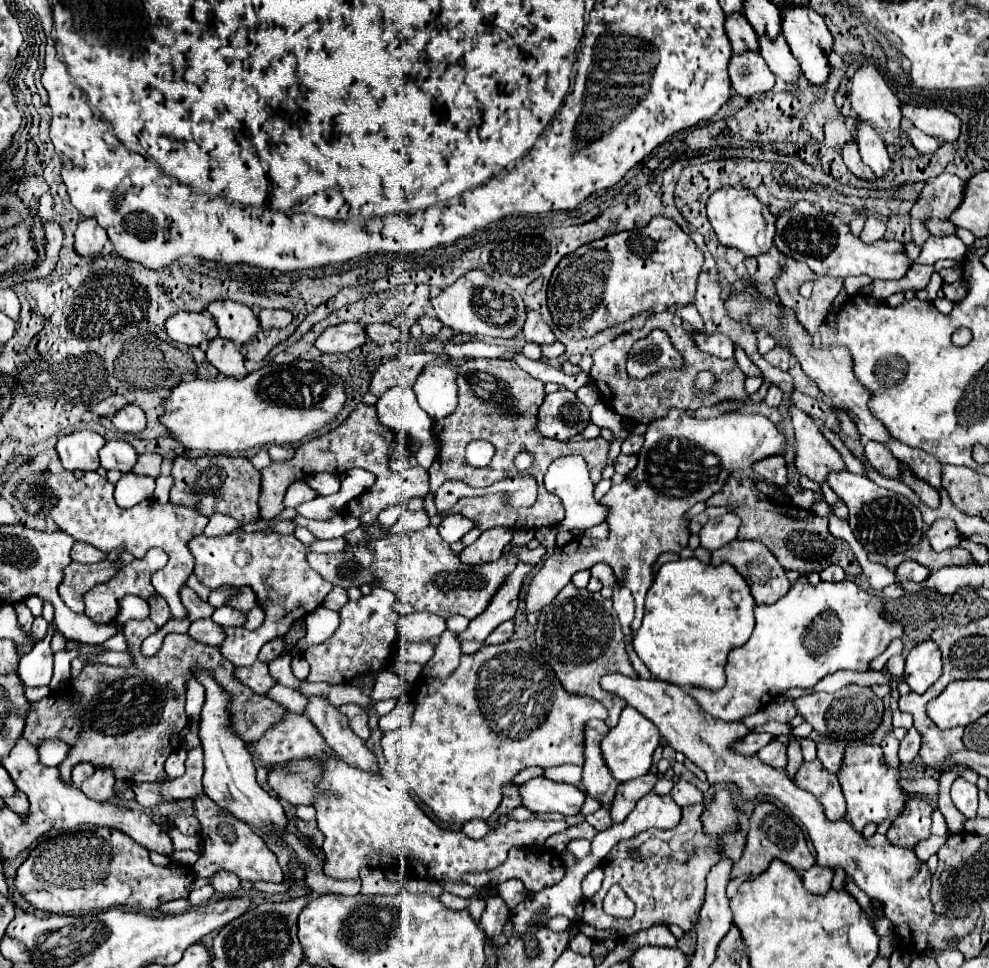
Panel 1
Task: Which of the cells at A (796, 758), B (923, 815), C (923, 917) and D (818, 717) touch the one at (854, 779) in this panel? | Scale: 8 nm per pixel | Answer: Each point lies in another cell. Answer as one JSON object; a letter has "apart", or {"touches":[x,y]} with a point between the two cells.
{"A":"apart","B":{"touches":[902,811]},"C":{"touches":[852,826]},"D":{"touches":[855,741]}}

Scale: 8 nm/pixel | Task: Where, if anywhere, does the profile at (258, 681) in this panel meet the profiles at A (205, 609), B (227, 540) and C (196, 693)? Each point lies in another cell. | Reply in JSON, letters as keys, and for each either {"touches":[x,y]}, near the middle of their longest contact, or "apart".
{"A":"apart","B":{"touches":[245,665]},"C":"apart"}

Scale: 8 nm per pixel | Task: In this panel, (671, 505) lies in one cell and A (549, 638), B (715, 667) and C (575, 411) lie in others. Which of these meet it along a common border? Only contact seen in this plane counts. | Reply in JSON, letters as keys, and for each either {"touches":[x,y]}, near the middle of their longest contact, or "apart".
{"A":{"touches":[554,597]},"B":{"touches":[645,605]},"C":"apart"}

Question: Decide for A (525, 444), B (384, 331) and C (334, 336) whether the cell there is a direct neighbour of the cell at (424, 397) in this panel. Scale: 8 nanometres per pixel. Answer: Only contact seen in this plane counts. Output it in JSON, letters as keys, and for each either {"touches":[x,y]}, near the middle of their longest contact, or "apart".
{"A":{"touches":[456,396]},"B":"apart","C":"apart"}

